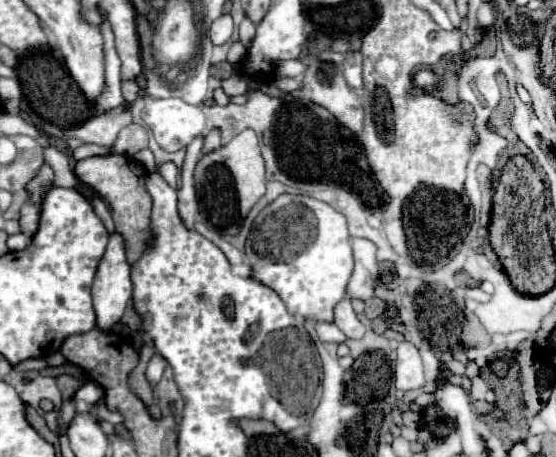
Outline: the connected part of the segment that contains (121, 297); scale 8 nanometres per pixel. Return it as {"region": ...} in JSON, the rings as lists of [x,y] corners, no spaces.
{"region":[[[113,233],[91,287],[97,327],[103,331],[109,331],[121,319],[127,301],[131,299],[129,269],[123,237]]]}

